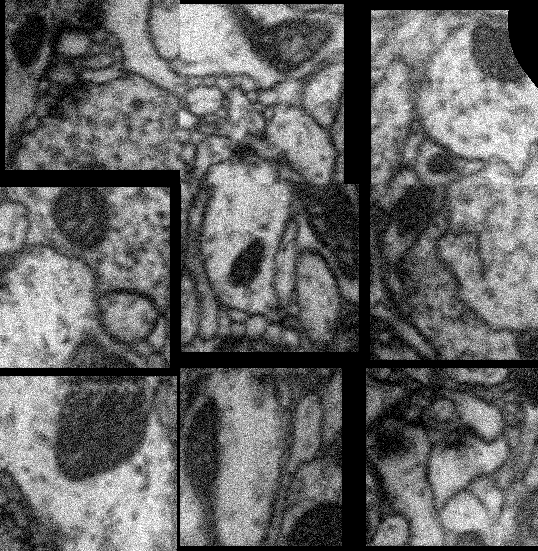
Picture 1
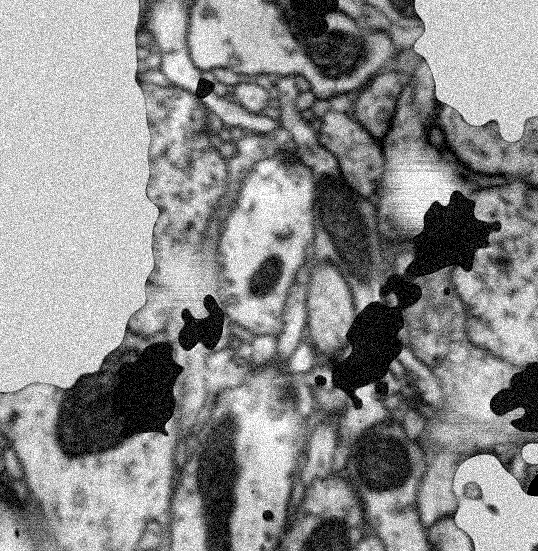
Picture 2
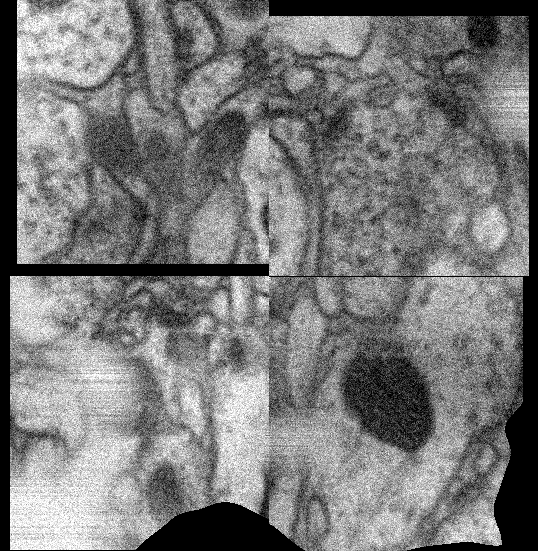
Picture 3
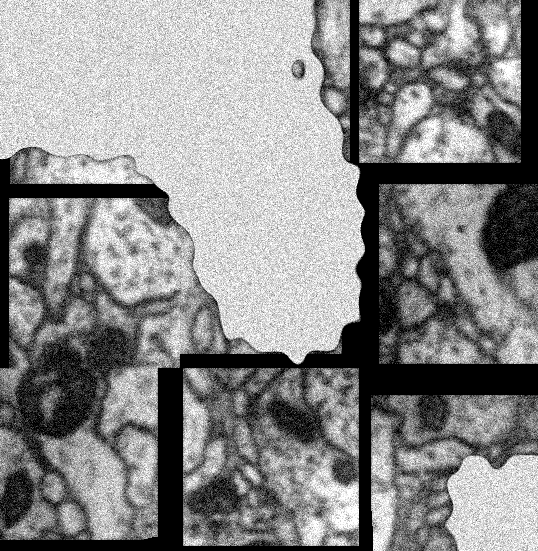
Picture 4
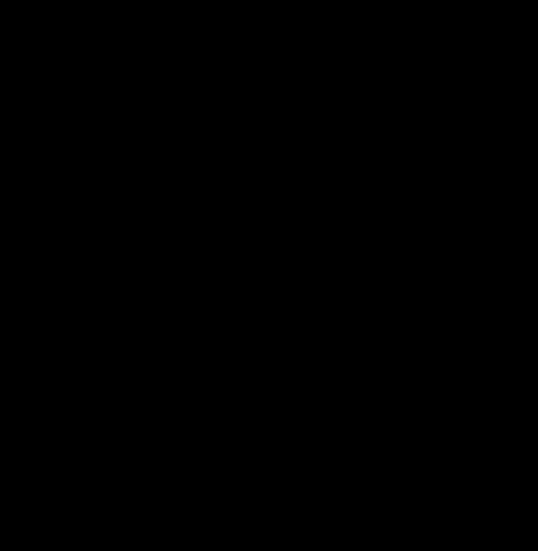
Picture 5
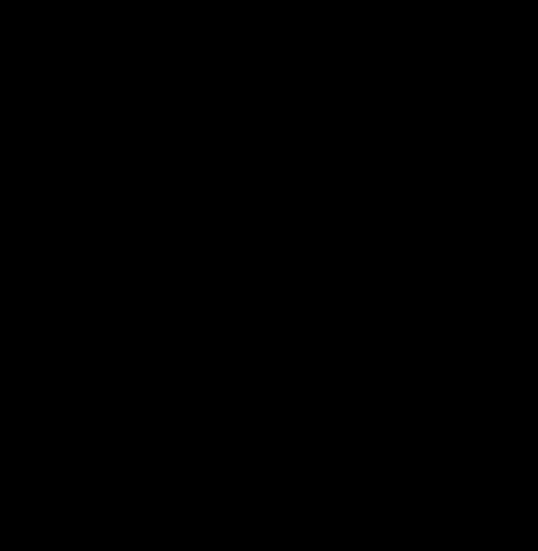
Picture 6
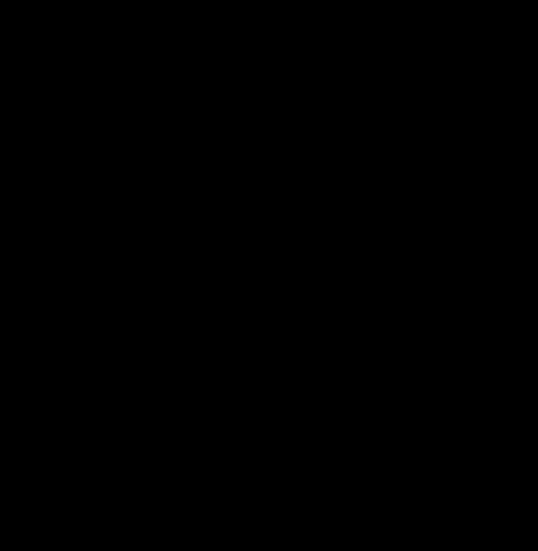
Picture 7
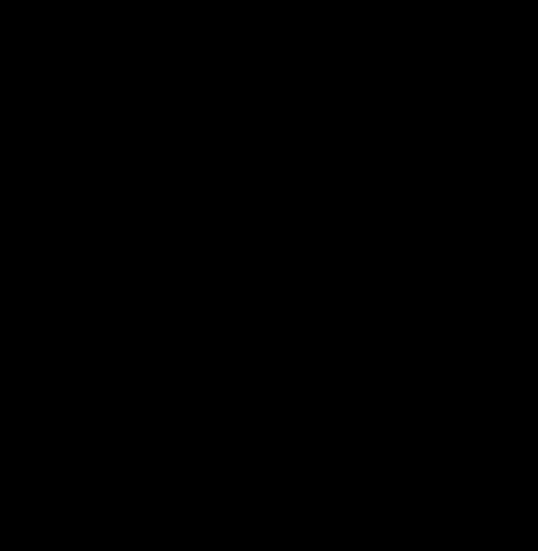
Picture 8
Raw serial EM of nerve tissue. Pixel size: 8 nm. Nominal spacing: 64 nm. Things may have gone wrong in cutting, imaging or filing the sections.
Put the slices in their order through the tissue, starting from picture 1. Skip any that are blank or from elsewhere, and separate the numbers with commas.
1, 2, 3, 4

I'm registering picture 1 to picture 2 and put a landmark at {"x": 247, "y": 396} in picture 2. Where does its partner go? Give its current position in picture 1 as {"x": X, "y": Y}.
{"x": 225, "y": 389}

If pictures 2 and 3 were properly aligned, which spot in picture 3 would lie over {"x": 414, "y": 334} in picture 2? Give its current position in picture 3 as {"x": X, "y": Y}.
{"x": 123, "y": 258}

